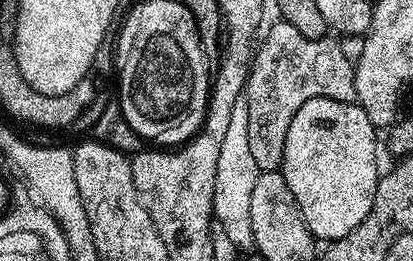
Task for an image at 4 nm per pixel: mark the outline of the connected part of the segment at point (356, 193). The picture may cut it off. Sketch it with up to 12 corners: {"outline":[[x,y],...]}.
{"outline":[[304,101],[280,170],[315,240],[352,233],[376,197],[374,123]]}

